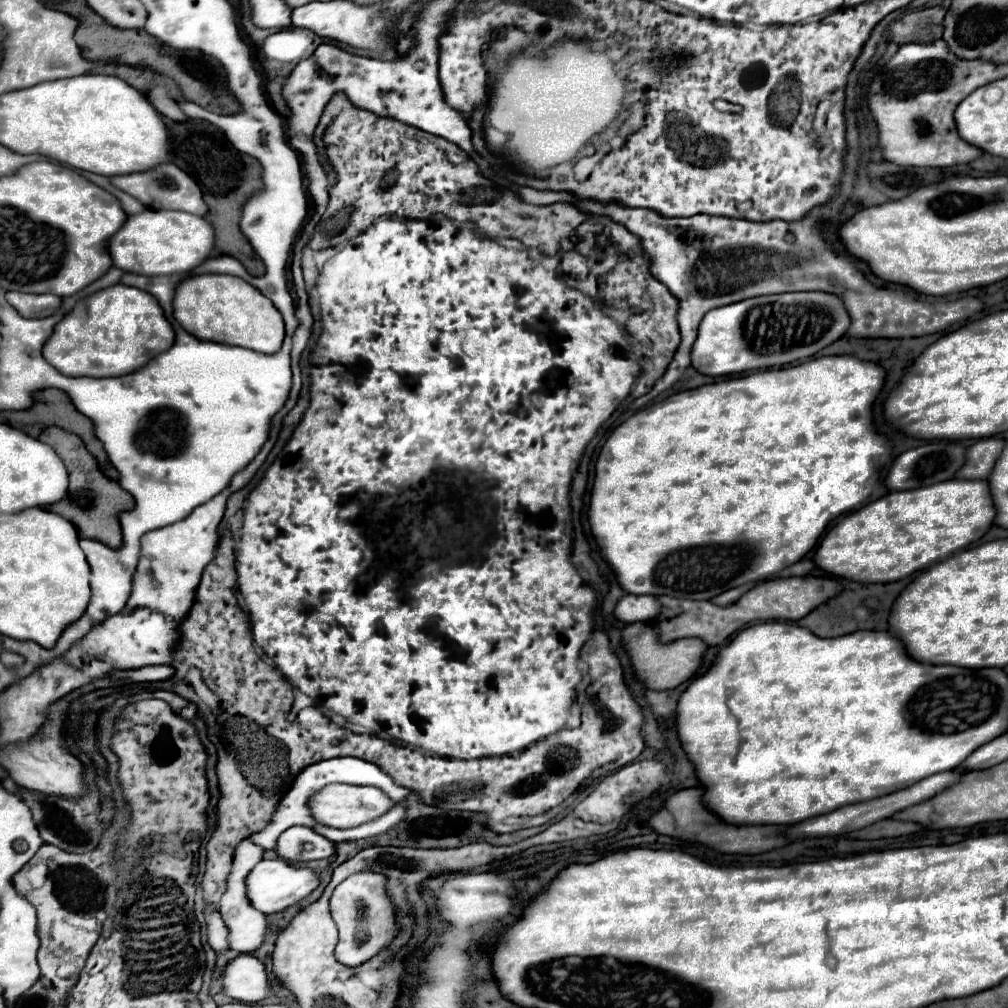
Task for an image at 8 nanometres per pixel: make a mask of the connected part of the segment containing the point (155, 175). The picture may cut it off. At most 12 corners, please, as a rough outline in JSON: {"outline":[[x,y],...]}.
{"outline":[[174,164],[110,176],[146,208],[208,210],[198,184]]}

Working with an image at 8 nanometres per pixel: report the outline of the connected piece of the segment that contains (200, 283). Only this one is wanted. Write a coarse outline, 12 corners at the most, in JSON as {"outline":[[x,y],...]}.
{"outline":[[190,274],[172,300],[200,340],[278,352],[284,320],[246,280]]}

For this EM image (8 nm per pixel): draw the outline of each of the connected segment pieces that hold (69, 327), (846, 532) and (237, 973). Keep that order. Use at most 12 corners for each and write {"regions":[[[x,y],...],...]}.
{"regions":[[[114,284],[44,342],[68,376],[124,376],[174,344],[156,298]],[[986,480],[890,492],[836,518],[812,560],[896,582],[982,538]],[[252,954],[230,960],[222,994],[248,1004],[268,998],[264,964]]]}

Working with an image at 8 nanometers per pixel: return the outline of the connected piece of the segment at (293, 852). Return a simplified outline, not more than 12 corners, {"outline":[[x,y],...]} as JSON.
{"outline":[[292,826],[276,840],[288,862],[334,854],[334,842],[312,828]]}

